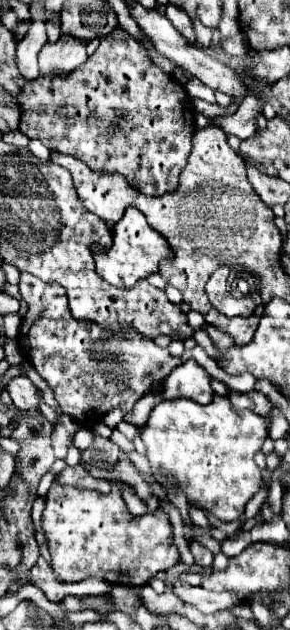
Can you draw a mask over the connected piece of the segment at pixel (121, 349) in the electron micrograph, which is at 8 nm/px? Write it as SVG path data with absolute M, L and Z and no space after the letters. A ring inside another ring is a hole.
M21 273L19 289L29 307L17 335L19 353L51 385L61 411L83 427L99 423L117 405L131 411L135 401L141 399L153 383L161 383L181 365L179 357L169 355L167 349L157 347L151 339L137 333L133 341L117 339L89 321L75 321L69 313L65 291L59 285L49 285L31 273Z

